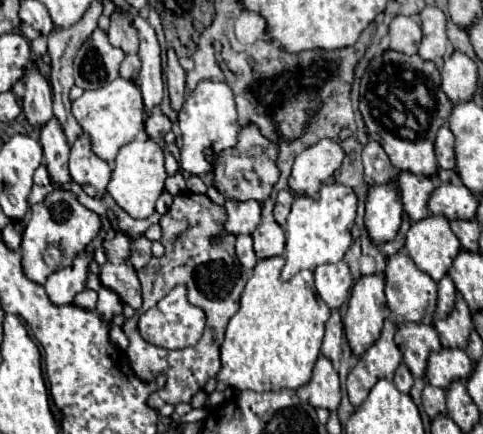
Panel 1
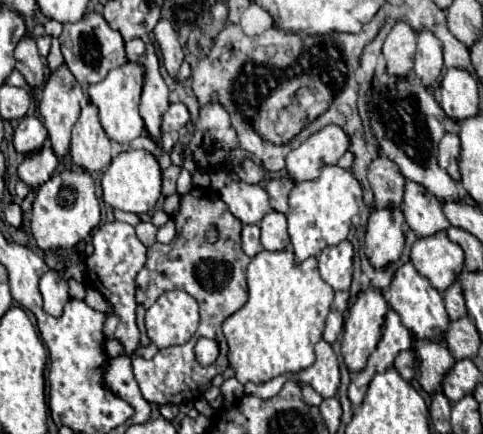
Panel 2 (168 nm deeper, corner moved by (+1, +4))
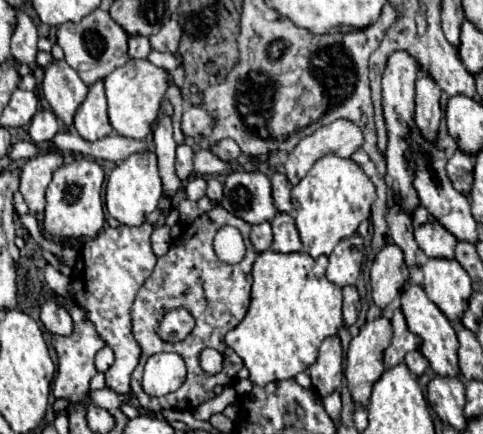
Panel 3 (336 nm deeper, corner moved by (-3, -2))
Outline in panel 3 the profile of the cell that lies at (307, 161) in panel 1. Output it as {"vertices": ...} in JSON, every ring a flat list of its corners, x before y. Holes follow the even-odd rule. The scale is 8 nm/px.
{"vertices":[[336,120,330,126,318,128,314,134,300,140,298,146,288,154,284,168,290,184,296,186,322,156,336,154,340,158,350,158,362,146,362,142,364,138,360,128,348,120]]}

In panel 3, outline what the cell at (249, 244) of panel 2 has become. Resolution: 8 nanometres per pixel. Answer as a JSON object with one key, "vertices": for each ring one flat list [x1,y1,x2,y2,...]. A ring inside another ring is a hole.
{"vertices":[[264,222,264,224,252,226,250,242,252,242,252,246,254,246,254,250,256,250,258,254,270,250,270,244,272,244,272,228,270,228,270,224]]}

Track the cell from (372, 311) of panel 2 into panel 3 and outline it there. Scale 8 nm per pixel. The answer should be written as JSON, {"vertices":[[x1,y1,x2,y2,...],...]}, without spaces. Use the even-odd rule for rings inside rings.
{"vertices":[[378,316,376,320,368,320,360,328,358,336,354,336,352,342,350,342,350,348,348,348,348,354,346,354,346,370,344,370,344,374,346,374,348,388,350,388,350,394,352,394,354,402,358,402,362,406,368,406,372,386,384,372,382,354,388,348,390,338,392,338,392,324,390,324,390,320,384,318,384,316]]}

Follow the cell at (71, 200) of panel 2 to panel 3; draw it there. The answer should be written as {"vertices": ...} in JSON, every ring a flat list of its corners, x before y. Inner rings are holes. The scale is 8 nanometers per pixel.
{"vertices":[[86,158,60,166,54,172,54,178,46,190,46,210,42,224,44,232,54,240,94,238,105,224,102,182,104,182,104,170,96,162,90,162]]}

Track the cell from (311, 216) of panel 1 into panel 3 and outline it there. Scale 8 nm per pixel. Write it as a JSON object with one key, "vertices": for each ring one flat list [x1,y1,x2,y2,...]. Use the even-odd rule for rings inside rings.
{"vertices":[[334,154,320,158,306,174,306,178,302,178,300,184,292,188,296,228,304,252,310,254,312,258,318,258,322,254,328,256,340,240,350,238,356,232,362,220,370,218,370,206,374,200,376,200,374,184,368,180,368,176,356,162,338,158]]}

